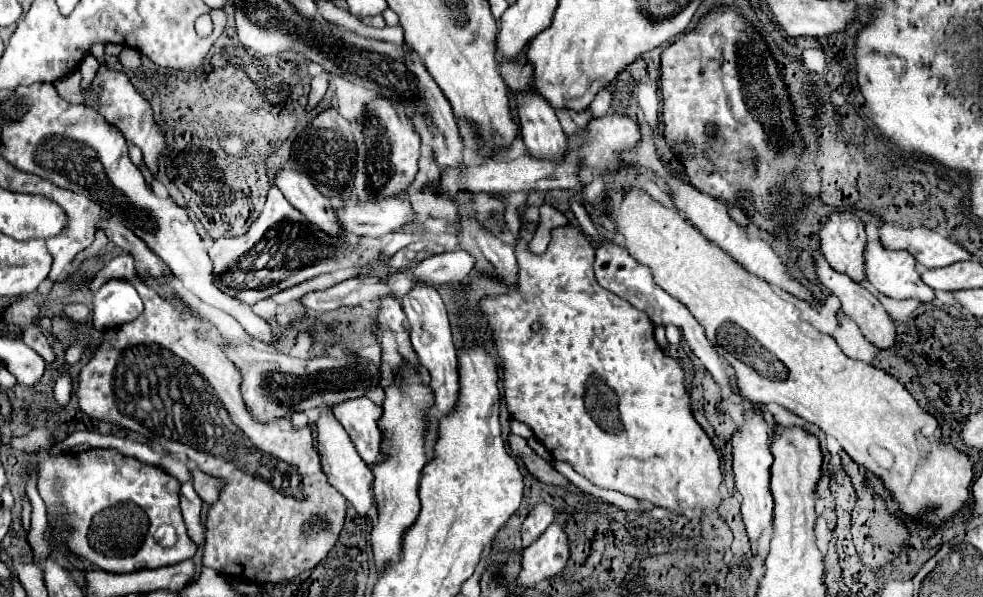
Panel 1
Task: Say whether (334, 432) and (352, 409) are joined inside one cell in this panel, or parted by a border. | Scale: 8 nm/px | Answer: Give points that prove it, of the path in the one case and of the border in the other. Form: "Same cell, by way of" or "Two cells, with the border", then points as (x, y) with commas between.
Two cells, with the border (332, 405), (333, 414), (341, 423), (341, 426), (345, 427), (349, 438), (351, 438), (356, 446), (357, 452), (368, 465)

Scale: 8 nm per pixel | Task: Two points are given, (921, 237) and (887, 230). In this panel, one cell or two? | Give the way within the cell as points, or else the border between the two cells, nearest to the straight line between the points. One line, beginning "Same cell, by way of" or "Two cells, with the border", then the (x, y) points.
Same cell, by way of (904, 235)

